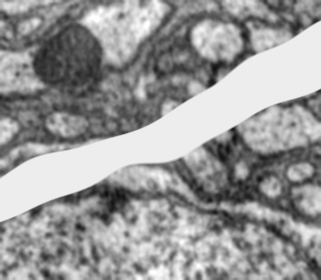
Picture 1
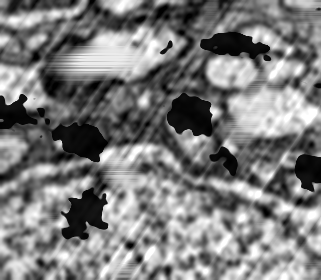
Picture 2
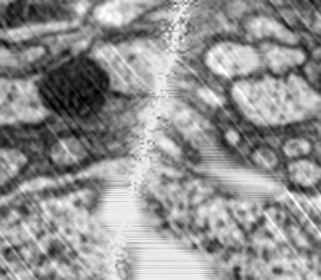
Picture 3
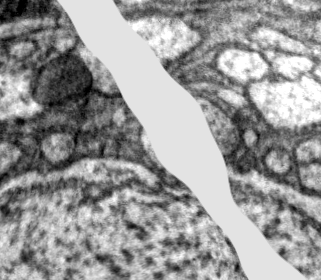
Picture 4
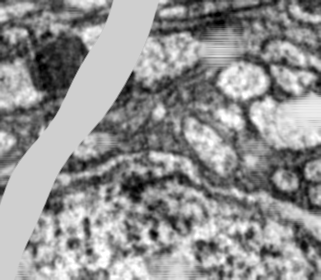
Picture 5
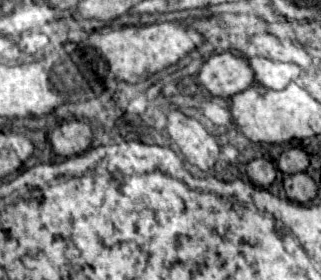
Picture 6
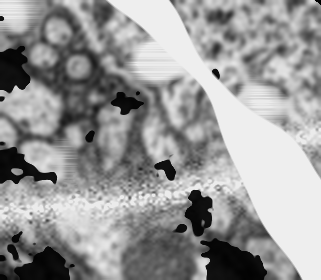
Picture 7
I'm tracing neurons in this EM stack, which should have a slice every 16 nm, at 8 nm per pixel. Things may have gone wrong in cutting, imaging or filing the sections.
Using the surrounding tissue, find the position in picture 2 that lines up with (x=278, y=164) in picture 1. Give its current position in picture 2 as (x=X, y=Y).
(x=271, y=150)

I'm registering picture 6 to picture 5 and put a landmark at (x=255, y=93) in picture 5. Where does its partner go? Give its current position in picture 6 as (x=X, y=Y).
(x=238, y=86)

